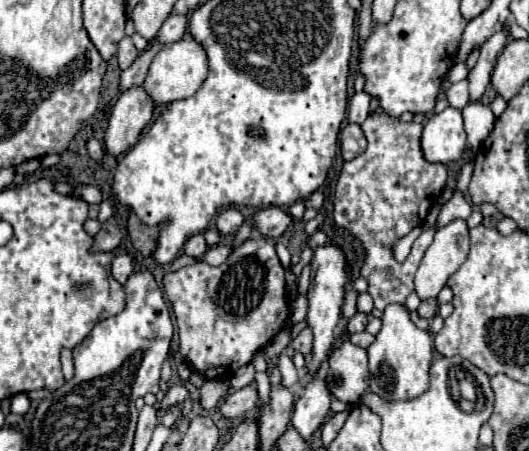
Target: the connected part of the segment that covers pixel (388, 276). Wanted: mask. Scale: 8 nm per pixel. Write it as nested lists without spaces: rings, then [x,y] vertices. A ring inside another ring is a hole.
[[[376,113],[370,115],[360,127],[366,135],[368,147],[362,155],[342,165],[336,181],[334,209],[330,213],[330,221],[336,229],[346,229],[354,239],[360,241],[362,247],[360,275],[368,281],[368,293],[374,299],[374,307],[378,311],[384,311],[388,303],[404,303],[406,297],[414,291],[414,277],[418,263],[422,261],[422,255],[432,243],[436,231],[434,227],[424,231],[414,241],[414,247],[403,263],[394,261],[388,247],[392,247],[394,241],[408,235],[414,227],[424,223],[430,207],[434,205],[434,199],[440,197],[446,185],[446,165],[428,163],[422,155],[420,143],[390,143],[390,165],[380,165],[380,145],[386,143],[386,139],[410,139],[410,141],[420,139],[422,125],[416,121],[400,123],[396,117]],[[392,211],[394,211],[394,235],[386,239],[386,213]]]

